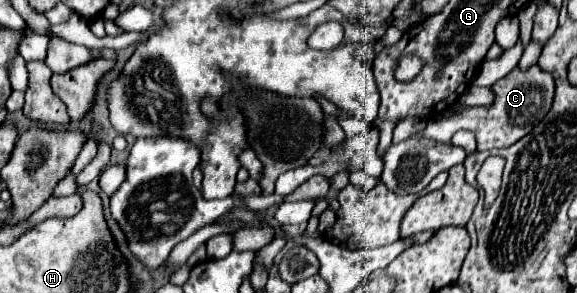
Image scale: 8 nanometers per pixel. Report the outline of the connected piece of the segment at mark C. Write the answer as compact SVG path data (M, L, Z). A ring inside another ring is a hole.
M531 66L527 72L515 68L505 78L493 84L493 92L495 92L495 102L491 106L467 108L463 112L451 112L447 116L435 118L425 126L425 130L417 132L417 136L449 142L457 130L471 130L477 138L477 150L507 148L519 142L523 136L527 136L535 128L535 124L539 124L539 120L543 120L545 114L551 110L555 96L555 80L539 66Z

